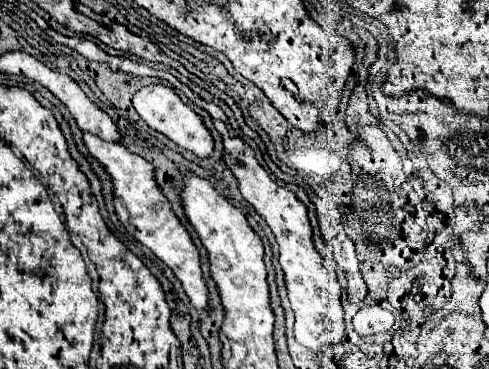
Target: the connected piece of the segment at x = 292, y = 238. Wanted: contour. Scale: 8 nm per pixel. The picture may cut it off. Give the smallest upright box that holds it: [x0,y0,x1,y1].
[33,16,344,353]

